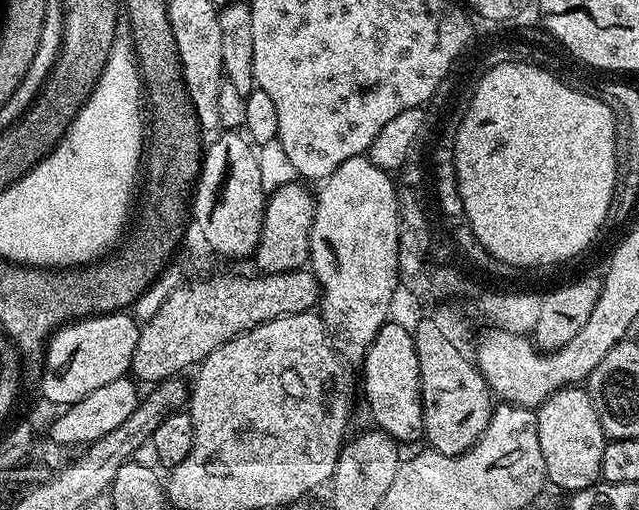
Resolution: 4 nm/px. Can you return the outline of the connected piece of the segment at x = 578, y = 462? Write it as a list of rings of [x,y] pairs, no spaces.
[[[568,387],[555,391],[537,406],[539,447],[543,447],[543,463],[547,467],[550,486],[576,491],[601,481],[601,464],[607,438],[599,423],[599,415],[589,398],[588,388]]]

